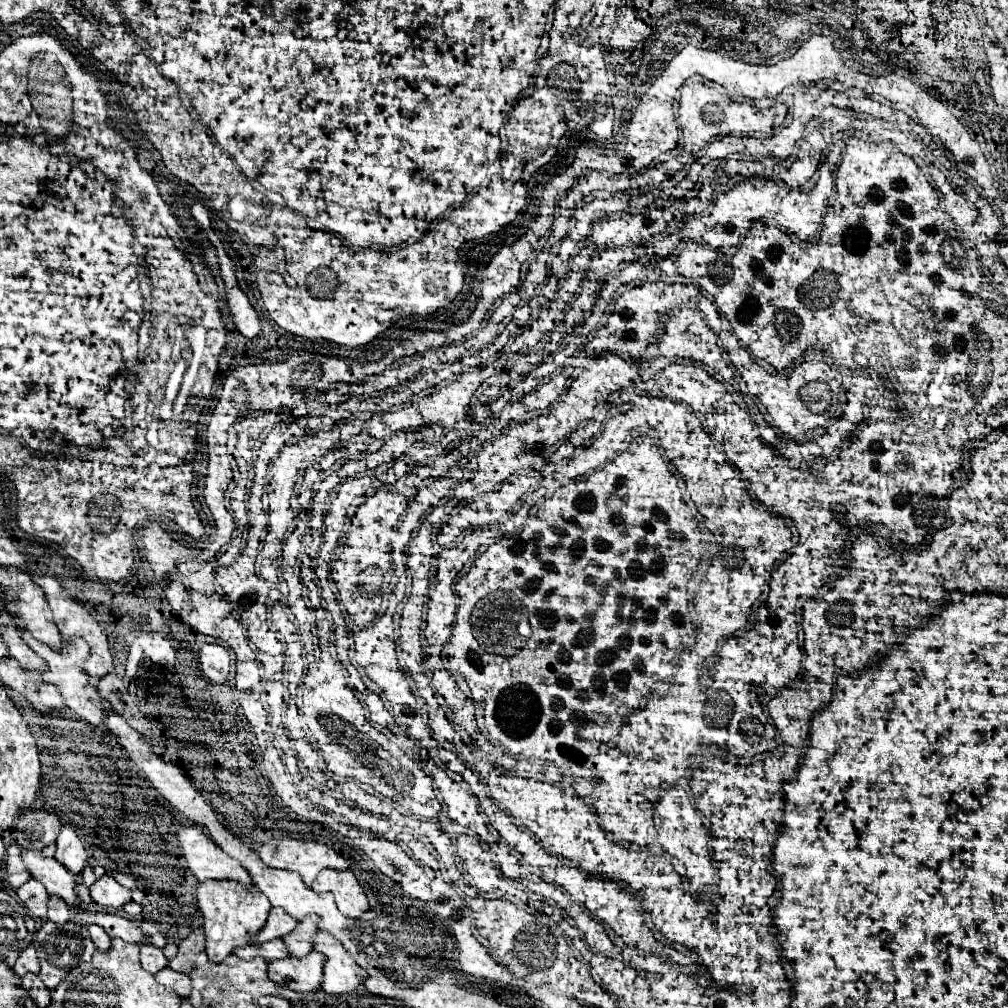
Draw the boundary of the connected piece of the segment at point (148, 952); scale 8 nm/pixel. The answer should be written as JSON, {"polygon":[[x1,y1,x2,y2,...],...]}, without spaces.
{"polygon":[[140,945,140,963,152,975,158,973,160,969,168,967,168,961,162,955,162,949,158,949,154,945]]}

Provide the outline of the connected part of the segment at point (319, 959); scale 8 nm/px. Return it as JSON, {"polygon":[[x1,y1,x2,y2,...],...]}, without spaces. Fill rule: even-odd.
{"polygon":[[310,951,306,957,284,957,268,963,268,977,296,993,316,991,324,975,324,955]]}

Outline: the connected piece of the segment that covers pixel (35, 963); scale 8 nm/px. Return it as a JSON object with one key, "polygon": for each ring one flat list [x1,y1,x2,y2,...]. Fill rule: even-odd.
{"polygon":[[28,945,28,947,20,953,20,957,18,957,16,965,14,965,14,971,16,971,16,975,20,975,20,977,24,977,26,973,38,973,38,971,40,971,40,961,38,961,36,949,34,949,32,945]]}

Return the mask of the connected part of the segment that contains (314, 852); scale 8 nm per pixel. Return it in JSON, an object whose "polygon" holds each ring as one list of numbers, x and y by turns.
{"polygon":[[272,839,258,849,258,855,270,867,296,871,306,885,312,885,314,877,324,869,348,869,342,855,314,841]]}

